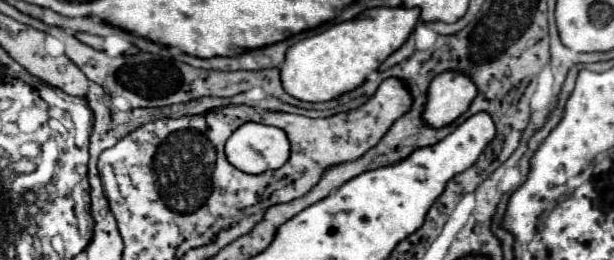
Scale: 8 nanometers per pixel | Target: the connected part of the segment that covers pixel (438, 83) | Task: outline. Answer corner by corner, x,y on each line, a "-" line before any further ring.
443,71
431,81
423,119
433,127
449,125
469,109
477,93
477,85
469,75
459,71

